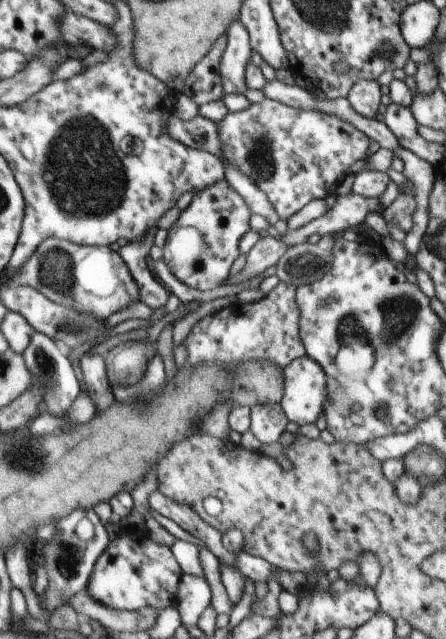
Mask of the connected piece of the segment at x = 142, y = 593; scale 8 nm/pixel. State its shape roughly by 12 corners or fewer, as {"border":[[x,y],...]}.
{"border":[[129,531],[97,558],[86,592],[116,610],[175,605],[169,547]]}

